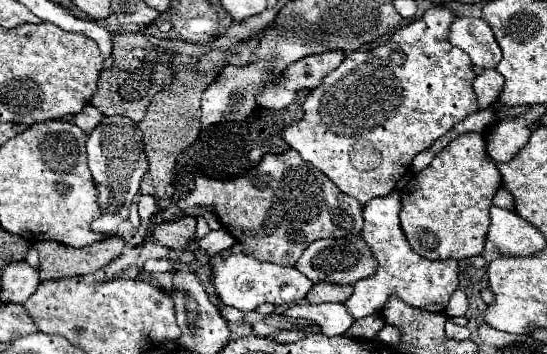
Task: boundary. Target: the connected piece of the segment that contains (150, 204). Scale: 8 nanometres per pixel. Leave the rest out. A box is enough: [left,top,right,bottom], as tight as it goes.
[138,196,158,222]

